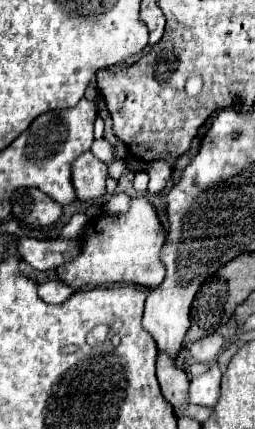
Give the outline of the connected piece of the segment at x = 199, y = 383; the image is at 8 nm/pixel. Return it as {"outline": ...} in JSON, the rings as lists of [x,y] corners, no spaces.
{"outline":[[[213,365],[207,373],[191,379],[189,403],[213,407],[219,401],[219,387],[221,387],[221,371],[217,365]]]}

